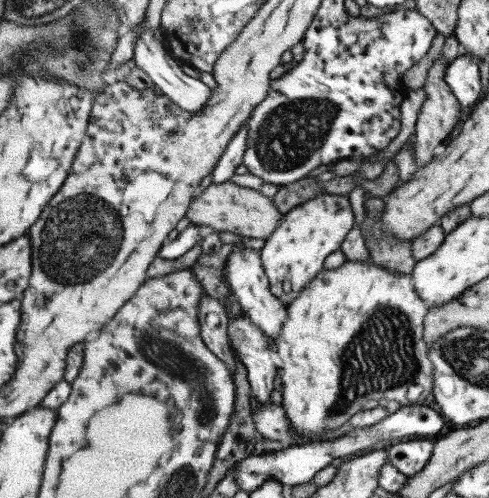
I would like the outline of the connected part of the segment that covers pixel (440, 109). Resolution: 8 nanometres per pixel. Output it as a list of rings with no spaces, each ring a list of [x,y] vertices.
[[[441,52],[439,58],[433,62],[421,88],[425,92],[426,99],[421,104],[414,124],[415,152],[413,152],[413,157],[415,157],[416,169],[421,168],[435,157],[435,154],[443,147],[443,140],[449,136],[449,132],[455,128],[455,124],[459,122],[459,116],[461,116],[459,103],[453,97],[453,93],[449,91],[449,86],[445,84],[444,80],[444,70],[449,63],[443,59]]]

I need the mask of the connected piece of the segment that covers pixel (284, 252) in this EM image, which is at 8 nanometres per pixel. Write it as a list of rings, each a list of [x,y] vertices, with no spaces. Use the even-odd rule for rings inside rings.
[[[320,192],[288,210],[258,250],[271,296],[279,299],[286,308],[307,281],[323,269],[323,259],[339,251],[339,244],[351,226],[353,213],[347,196]]]

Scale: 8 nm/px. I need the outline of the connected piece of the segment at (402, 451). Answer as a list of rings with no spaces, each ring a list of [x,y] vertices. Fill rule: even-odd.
[[[411,440],[392,445],[386,462],[407,478],[417,474],[429,460],[433,443],[428,440]]]

